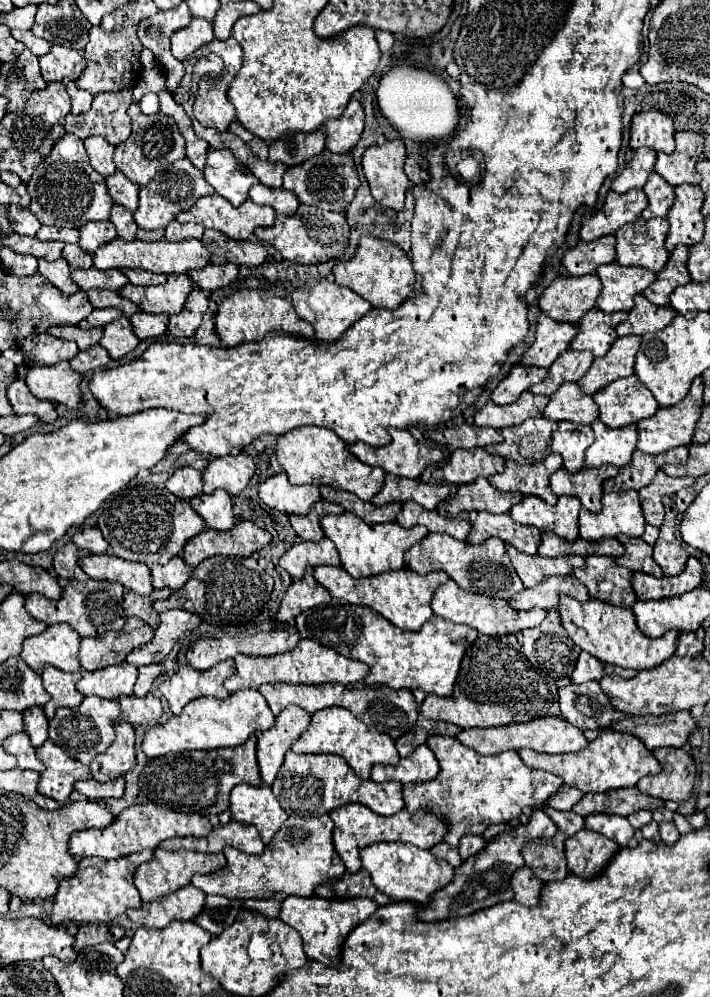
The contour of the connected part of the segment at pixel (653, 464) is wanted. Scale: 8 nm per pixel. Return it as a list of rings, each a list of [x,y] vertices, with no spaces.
[[[641,451],[633,453],[633,459],[629,465],[621,467],[615,479],[607,479],[603,483],[603,489],[607,493],[613,491],[625,491],[625,489],[635,489],[639,491],[641,487],[645,487],[653,475],[665,465],[665,463],[681,463],[681,459],[677,459],[677,451],[665,451],[659,455],[647,455]]]

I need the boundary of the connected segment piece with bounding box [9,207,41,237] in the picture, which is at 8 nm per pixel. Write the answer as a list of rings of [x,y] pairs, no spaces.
[[[27,207],[21,209],[21,221],[9,221],[9,225],[11,225],[11,229],[13,229],[15,233],[19,233],[19,235],[29,235],[29,237],[35,237],[37,229],[41,227],[41,223],[37,221],[37,217],[35,217]]]

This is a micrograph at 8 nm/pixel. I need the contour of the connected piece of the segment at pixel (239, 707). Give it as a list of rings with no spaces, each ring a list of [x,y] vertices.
[[[243,689],[225,701],[215,701],[209,697],[199,697],[183,707],[181,715],[173,715],[165,725],[157,725],[147,731],[143,739],[143,751],[147,757],[161,757],[181,751],[205,751],[217,747],[237,747],[243,745],[257,731],[267,731],[275,725],[275,715],[267,701],[255,689]]]

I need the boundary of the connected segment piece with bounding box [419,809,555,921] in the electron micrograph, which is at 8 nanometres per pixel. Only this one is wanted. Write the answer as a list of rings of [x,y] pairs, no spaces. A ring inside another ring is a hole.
[[[541,809],[533,811],[531,821],[527,825],[519,825],[519,827],[513,827],[511,831],[499,833],[477,855],[463,861],[463,865],[455,869],[455,877],[453,877],[451,885],[443,887],[441,893],[435,895],[429,905],[423,905],[423,911],[419,911],[419,919],[421,921],[457,919],[457,917],[465,917],[473,911],[503,903],[507,899],[513,899],[513,889],[509,885],[509,879],[511,879],[513,871],[523,867],[523,863],[525,863],[521,849],[531,841],[549,839],[553,835],[555,835],[555,823]]]

